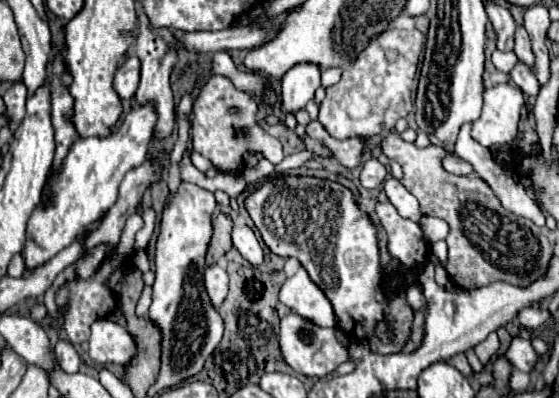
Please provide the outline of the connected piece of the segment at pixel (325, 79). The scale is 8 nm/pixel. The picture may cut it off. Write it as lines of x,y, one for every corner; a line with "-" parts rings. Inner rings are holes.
332,67
326,68
324,72
322,72
322,86
326,88
326,86
333,85
334,82
338,82
342,75
342,69
340,67

